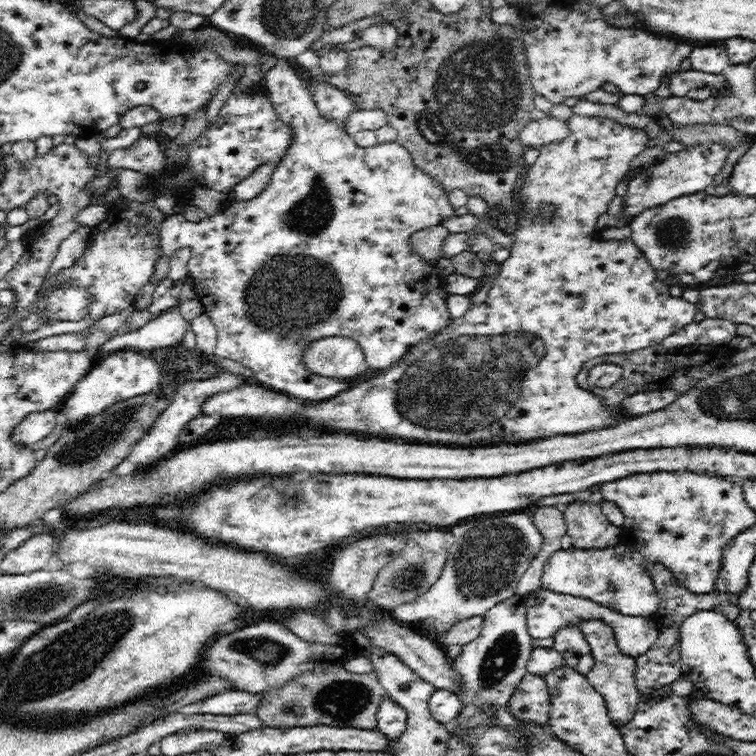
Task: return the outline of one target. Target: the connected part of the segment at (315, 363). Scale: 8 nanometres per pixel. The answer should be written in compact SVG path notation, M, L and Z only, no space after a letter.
M322 336L305 342L300 352L305 368L315 374L352 378L369 369L360 342L349 336Z

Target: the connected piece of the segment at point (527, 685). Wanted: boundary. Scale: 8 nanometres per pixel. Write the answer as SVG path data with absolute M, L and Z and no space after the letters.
M524 672L522 680L514 686L507 709L512 718L522 725L548 728L553 709L552 693L543 676Z

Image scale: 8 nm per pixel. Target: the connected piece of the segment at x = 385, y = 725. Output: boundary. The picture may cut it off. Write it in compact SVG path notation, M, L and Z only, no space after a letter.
M389 694L380 700L377 706L377 730L392 740L402 736L408 724L406 709L398 704Z

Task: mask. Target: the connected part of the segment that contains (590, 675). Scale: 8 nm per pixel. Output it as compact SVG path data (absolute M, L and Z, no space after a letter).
M588 620L580 627L595 656L594 666L585 674L591 685L602 695L612 725L628 724L636 712L641 694L634 689L634 658L620 652L614 630L600 620Z

